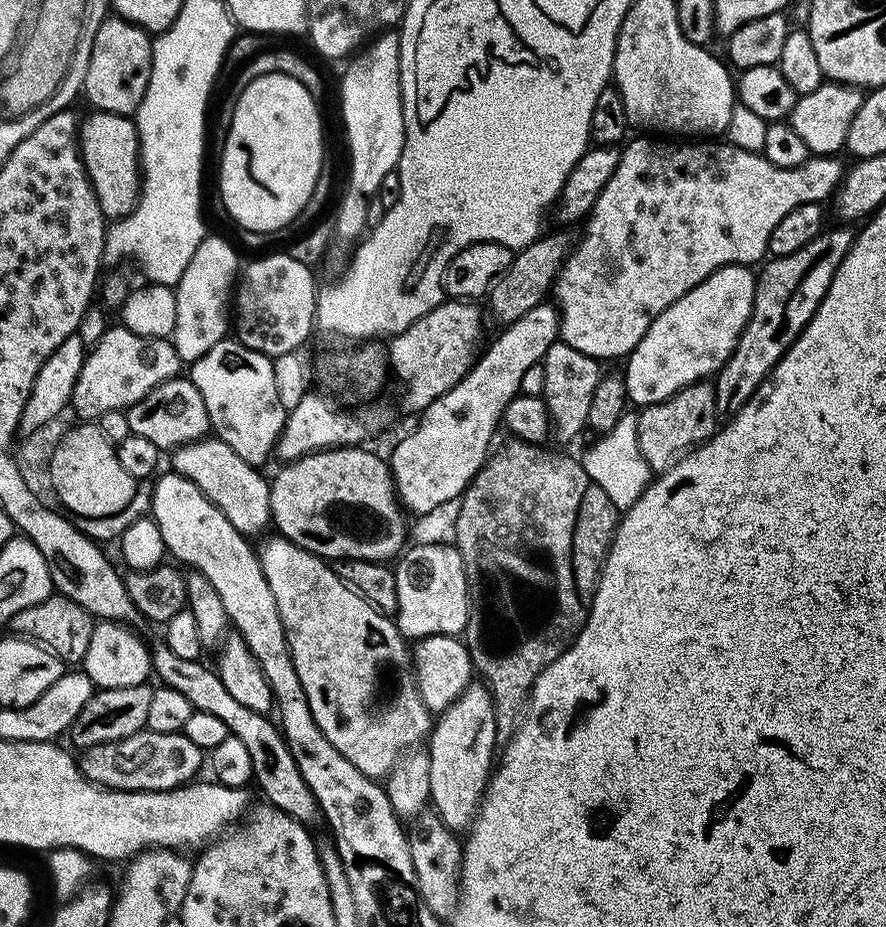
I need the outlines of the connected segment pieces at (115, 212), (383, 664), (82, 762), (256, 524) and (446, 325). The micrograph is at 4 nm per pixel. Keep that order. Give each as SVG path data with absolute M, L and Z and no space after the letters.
M89 111L89 116L79 121L78 143L80 157L88 180L92 183L98 206L109 221L115 222L129 216L140 201L140 139L133 117L113 112Z
M272 534L264 545L259 545L258 555L262 574L266 574L270 594L274 594L278 606L294 670L301 680L318 730L362 774L373 778L387 777L396 760L408 748L419 745L432 731L434 723L433 713L422 702L422 694L416 685L409 641L387 615L377 611L359 592L340 580L321 557L298 547L293 540Z
M145 730L116 743L87 748L81 753L78 763L83 775L100 787L116 791L159 792L183 787L193 781L203 760L205 763L204 750L195 746L184 733L158 734Z
M203 438L176 448L174 455L171 471L186 474L188 480L194 482L245 537L252 538L252 535L269 527L272 515L269 498L271 485L267 477L264 478L257 467L240 458L226 442Z
M445 299L434 310L422 314L418 322L391 337L392 346L389 346L386 355L394 376L404 383L405 392L400 396L402 411L423 412L430 402L446 394L446 390L454 387L471 370L481 347L480 335L484 332L480 306L467 300Z

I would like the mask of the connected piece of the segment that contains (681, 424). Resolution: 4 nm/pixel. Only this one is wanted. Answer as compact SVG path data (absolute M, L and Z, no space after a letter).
M697 382L678 390L670 398L639 409L636 416L638 450L653 473L659 474L676 465L677 460L700 447L718 431L716 390L711 383Z

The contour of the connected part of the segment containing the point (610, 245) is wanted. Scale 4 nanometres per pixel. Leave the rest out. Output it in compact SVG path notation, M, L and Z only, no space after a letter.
M640 134L637 140L631 140L629 139L620 148L618 166L614 170L614 174L610 174L610 182L606 182L602 194L598 194L598 202L594 202L591 212L583 221L584 233L581 234L580 241L578 239L575 241L574 247L560 267L554 283L554 296L556 294L554 303L560 313L560 340L566 346L574 346L574 350L601 362L616 360L619 356L620 359L627 358L634 350L634 346L638 346L638 342L642 342L646 330L650 330L650 322L654 322L654 318L658 318L658 314L662 314L662 310L666 310L671 304L678 302L678 298L682 298L682 294L694 290L694 286L701 284L718 269L724 268L728 264L759 265L769 255L768 243L770 234L774 234L774 226L778 226L778 222L782 222L782 218L786 218L786 214L790 214L790 210L794 210L794 206L819 204L827 201L835 193L840 179L846 171L845 165L840 165L836 156L812 156L797 168L775 168L761 153L747 152L730 142L723 142L724 144L716 144L720 142L676 142L680 144L671 144L668 141L671 139L653 138L648 134Z

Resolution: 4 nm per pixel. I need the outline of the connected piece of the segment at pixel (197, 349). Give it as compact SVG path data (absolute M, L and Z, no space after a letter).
M205 235L204 241L194 250L194 258L190 258L190 266L182 274L182 278L174 286L178 318L174 322L171 342L181 362L191 362L204 357L213 346L229 335L228 312L230 316L230 297L238 280L238 264L236 268L236 252L220 236Z

